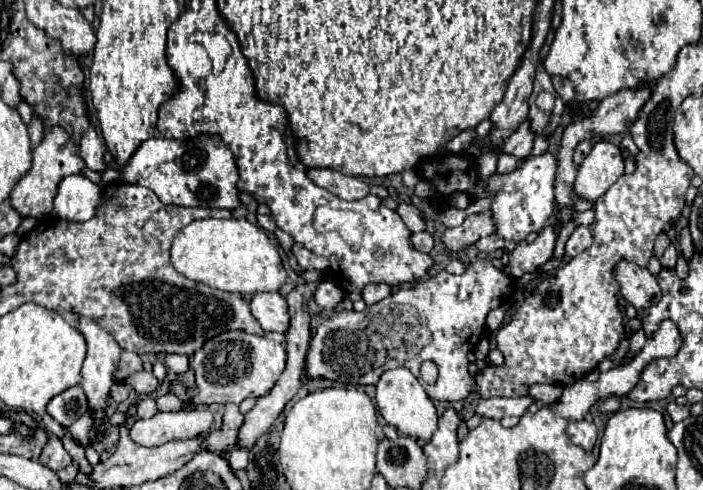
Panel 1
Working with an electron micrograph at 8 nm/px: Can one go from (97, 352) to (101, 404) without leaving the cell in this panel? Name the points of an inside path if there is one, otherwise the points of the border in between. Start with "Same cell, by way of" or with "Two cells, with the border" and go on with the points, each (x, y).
Same cell, by way of (103, 374)

